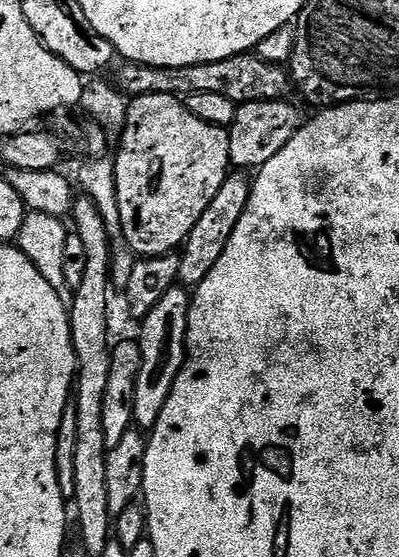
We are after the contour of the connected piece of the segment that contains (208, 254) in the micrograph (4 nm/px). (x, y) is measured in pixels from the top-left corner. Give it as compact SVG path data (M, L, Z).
M238 169L226 178L224 185L220 185L220 193L216 193L216 197L212 197L212 205L208 205L208 209L204 209L200 221L186 238L184 250L180 255L179 284L190 289L197 288L198 284L204 281L204 277L208 277L208 273L212 273L212 269L216 269L216 261L220 261L220 253L224 253L224 249L228 245L228 237L232 237L232 229L236 229L250 200L252 179L251 176L246 175L249 174L245 170Z

